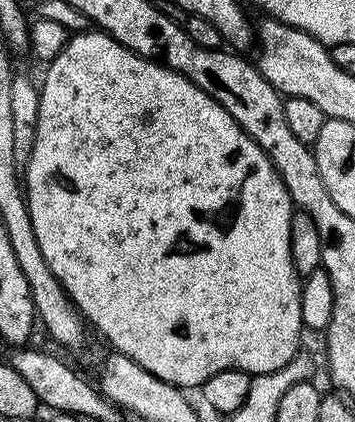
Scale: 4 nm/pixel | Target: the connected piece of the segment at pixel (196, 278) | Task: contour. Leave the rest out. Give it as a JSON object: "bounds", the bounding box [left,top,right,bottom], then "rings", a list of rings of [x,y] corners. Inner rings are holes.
{"bounds":[23,31,303,391],"rings":[[[88,31],[72,34],[69,42],[63,47],[61,54],[54,61],[48,62],[46,69],[49,70],[45,73],[45,82],[40,82],[39,85],[41,102],[39,103],[39,119],[37,120],[35,143],[33,144],[29,164],[24,166],[23,169],[23,194],[29,207],[31,227],[34,228],[35,239],[38,240],[43,259],[46,260],[47,267],[50,268],[55,279],[65,289],[66,295],[84,320],[93,329],[94,327],[97,328],[113,344],[111,346],[116,352],[130,357],[135,363],[146,368],[147,371],[151,371],[151,375],[176,385],[182,391],[196,390],[204,381],[211,379],[211,375],[215,375],[219,371],[227,371],[228,369],[242,369],[243,372],[250,375],[279,371],[279,367],[286,365],[292,357],[298,356],[299,349],[297,349],[297,344],[301,341],[301,333],[303,334],[301,323],[301,286],[303,281],[298,276],[292,261],[291,229],[292,219],[295,216],[295,206],[289,198],[289,192],[283,183],[283,179],[279,179],[277,168],[273,166],[268,155],[241,130],[239,123],[235,123],[235,119],[231,119],[231,115],[227,115],[227,111],[222,105],[215,103],[215,99],[211,99],[211,95],[207,95],[207,91],[195,87],[195,83],[191,83],[186,77],[175,72],[174,69],[169,69],[167,66],[148,57],[141,57],[138,53],[132,53],[130,49],[123,47],[114,37],[109,36],[107,33]]]}

